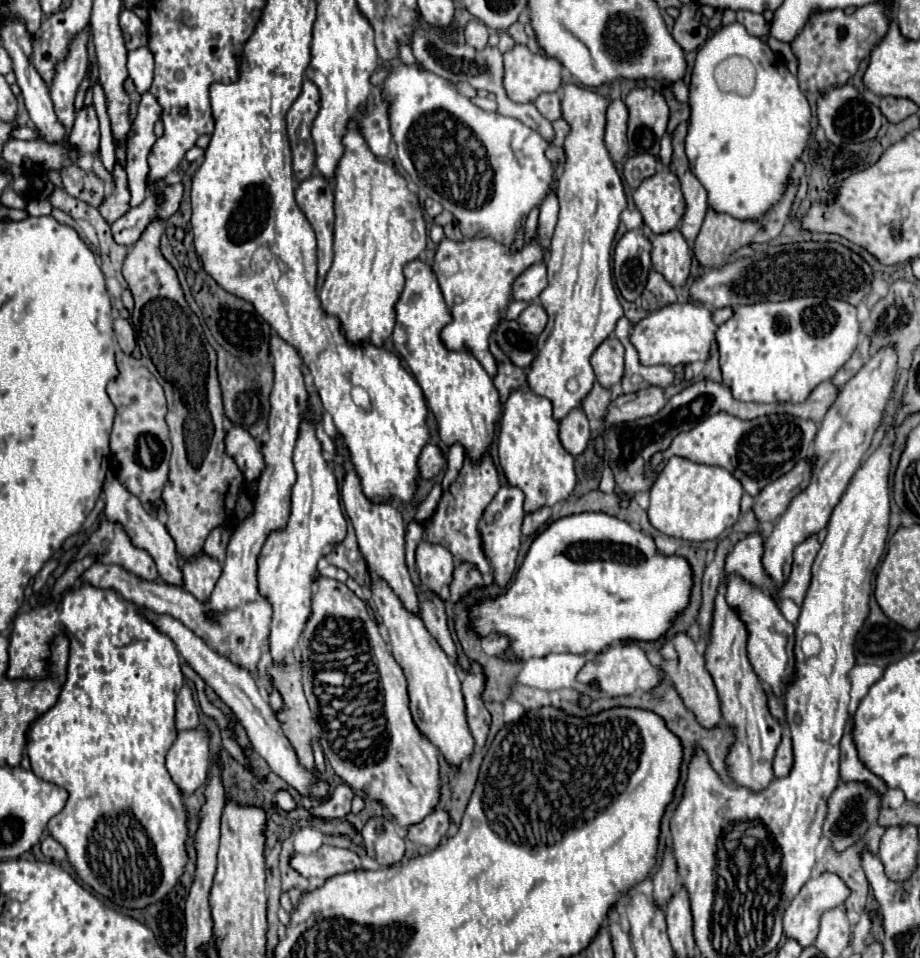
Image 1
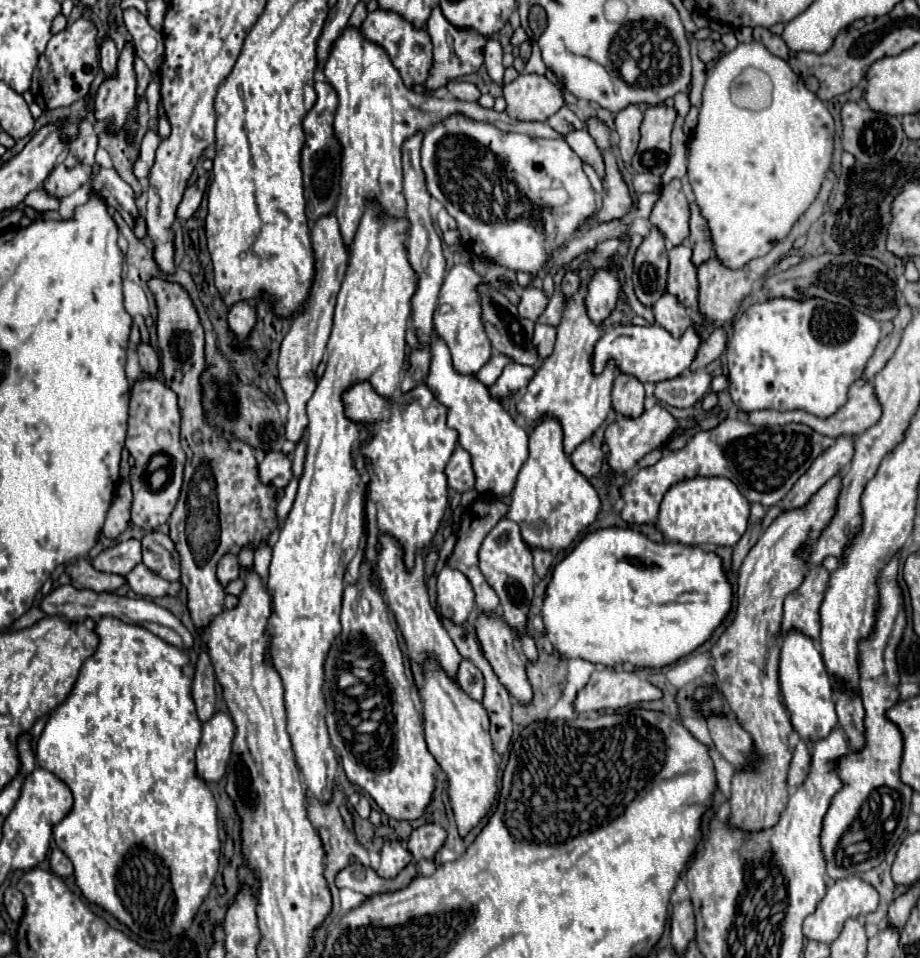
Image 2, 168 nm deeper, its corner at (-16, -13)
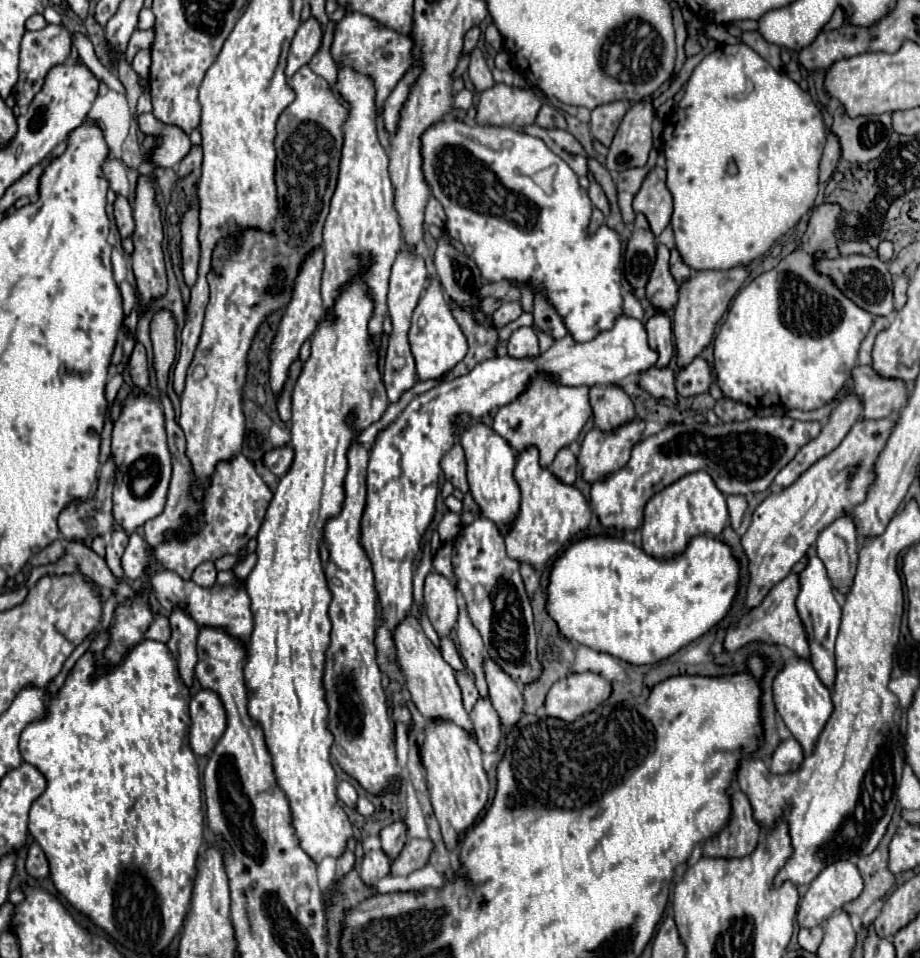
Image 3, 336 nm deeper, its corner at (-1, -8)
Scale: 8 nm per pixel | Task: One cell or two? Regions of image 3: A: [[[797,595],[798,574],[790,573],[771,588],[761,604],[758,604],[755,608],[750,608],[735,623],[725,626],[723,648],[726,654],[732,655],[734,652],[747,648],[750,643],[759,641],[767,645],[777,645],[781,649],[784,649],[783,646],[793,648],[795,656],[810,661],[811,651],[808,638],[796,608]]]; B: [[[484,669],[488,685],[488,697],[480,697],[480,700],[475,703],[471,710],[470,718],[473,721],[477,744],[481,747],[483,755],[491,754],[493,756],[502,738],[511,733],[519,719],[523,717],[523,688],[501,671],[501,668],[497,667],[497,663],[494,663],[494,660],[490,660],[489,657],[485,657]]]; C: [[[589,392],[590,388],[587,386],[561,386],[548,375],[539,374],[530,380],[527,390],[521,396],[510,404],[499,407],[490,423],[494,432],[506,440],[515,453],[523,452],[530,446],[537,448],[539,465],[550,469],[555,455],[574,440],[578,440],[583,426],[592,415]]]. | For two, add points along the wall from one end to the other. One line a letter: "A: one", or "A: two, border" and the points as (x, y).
A: one
B: two, border (487, 697), (492, 703), (499, 718), (501, 730), (505, 735)
C: one

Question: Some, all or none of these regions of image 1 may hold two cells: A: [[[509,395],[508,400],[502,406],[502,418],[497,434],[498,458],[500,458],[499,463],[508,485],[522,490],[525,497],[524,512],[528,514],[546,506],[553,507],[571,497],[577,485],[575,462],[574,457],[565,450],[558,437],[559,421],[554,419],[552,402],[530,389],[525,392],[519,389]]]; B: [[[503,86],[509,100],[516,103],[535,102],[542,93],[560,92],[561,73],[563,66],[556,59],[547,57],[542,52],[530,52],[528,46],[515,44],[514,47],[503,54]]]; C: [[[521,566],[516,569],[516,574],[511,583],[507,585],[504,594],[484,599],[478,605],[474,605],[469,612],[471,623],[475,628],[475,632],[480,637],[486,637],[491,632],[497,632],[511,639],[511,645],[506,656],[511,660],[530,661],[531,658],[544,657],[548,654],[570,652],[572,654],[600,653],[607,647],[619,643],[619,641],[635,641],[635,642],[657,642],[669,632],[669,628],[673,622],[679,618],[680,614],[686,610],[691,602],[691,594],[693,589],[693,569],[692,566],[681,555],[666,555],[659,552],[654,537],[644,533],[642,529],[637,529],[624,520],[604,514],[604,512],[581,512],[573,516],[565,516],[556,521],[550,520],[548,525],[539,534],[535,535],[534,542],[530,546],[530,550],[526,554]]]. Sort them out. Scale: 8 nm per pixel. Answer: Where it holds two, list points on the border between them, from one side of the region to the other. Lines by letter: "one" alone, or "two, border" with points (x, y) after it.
A: one
B: one
C: one

